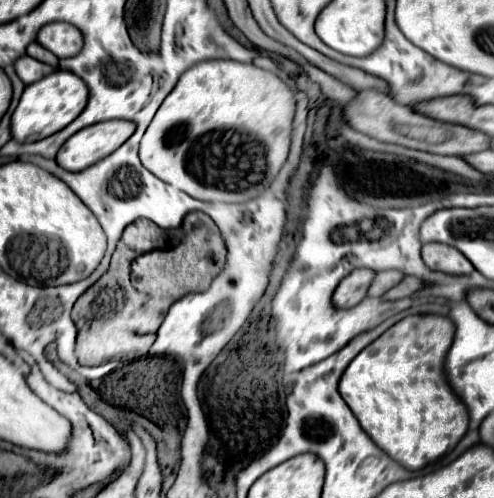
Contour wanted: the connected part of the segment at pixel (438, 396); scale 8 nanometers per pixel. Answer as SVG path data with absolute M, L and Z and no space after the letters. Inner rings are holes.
M411 315L395 323L387 329L379 339L367 345L345 369L339 381L339 393L343 401L349 405L353 415L357 417L363 431L381 447L391 459L401 463L411 471L419 471L425 465L437 461L441 455L455 449L461 437L467 433L469 415L465 405L453 397L449 385L445 385L445 377L441 373L441 365L445 353L449 349L449 341L453 341L453 323L441 315Z

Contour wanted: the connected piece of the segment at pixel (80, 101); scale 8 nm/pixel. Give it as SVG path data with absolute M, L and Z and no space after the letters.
M57 69L49 77L25 87L21 101L11 117L11 135L19 143L33 143L45 139L67 127L87 105L87 85L77 75Z

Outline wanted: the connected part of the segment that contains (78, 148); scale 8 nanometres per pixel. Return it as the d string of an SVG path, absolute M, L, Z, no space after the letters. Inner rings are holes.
M125 119L101 121L71 135L59 149L55 161L67 171L83 171L103 157L111 155L135 131L135 125Z

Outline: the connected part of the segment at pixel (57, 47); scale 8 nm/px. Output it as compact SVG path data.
M47 23L37 33L37 43L55 53L59 59L75 57L83 47L81 31L71 23Z

